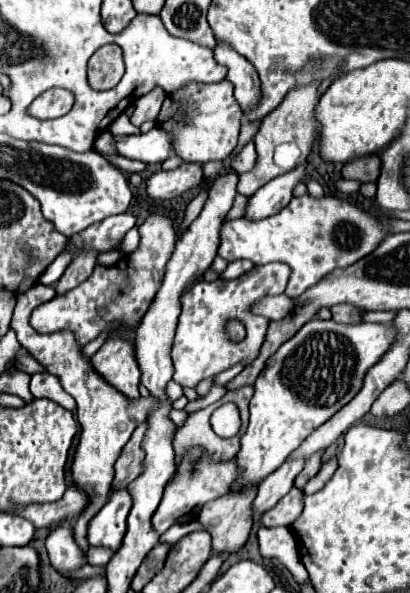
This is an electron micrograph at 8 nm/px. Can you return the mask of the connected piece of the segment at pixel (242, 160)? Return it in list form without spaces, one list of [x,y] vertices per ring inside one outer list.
[[[248,141],[242,149],[240,149],[240,153],[230,161],[230,167],[234,169],[234,171],[238,171],[238,173],[246,173],[246,171],[250,171],[252,167],[254,167],[254,163],[256,163],[256,151],[254,151],[254,141]]]

